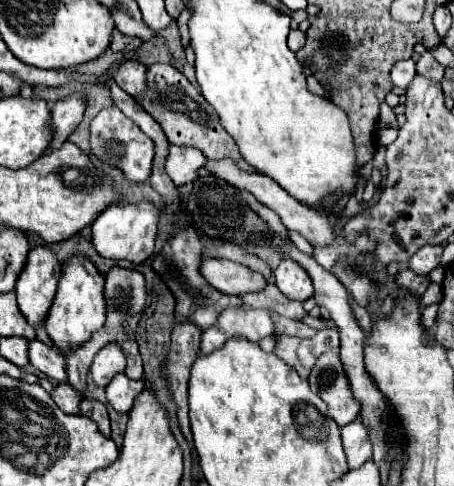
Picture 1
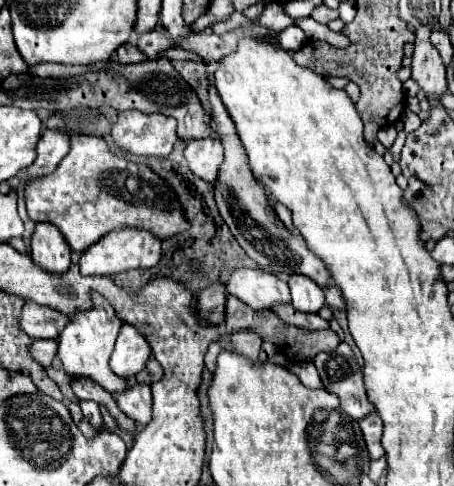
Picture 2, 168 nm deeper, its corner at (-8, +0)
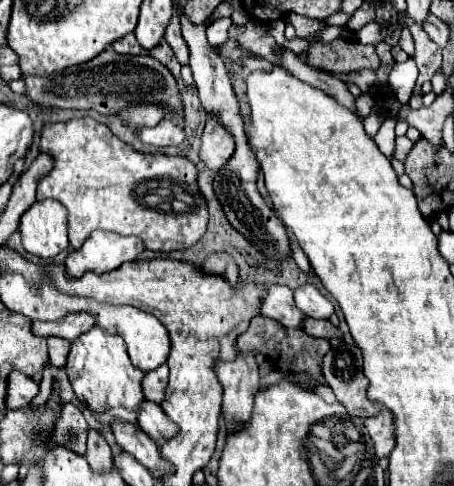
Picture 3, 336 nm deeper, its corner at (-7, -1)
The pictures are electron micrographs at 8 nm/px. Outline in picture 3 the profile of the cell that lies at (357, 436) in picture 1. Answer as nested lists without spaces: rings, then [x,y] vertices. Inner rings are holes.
[[[381,410],[377,416],[367,418],[365,426],[369,430],[369,436],[373,438],[377,458],[389,456],[389,452],[395,446],[395,426],[393,426],[391,412],[389,410]]]

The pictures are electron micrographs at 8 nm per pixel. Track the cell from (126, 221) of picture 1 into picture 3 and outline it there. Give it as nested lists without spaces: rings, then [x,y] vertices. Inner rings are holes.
[[[93,232],[79,250],[65,258],[65,274],[81,278],[85,272],[113,272],[125,262],[137,260],[143,252],[143,242],[137,236],[119,236],[115,232]]]

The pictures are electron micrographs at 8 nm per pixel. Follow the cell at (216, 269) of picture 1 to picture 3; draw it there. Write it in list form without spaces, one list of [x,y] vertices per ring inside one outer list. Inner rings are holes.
[[[265,284],[267,296],[261,304],[261,314],[267,318],[277,320],[287,328],[303,330],[305,314],[293,302],[293,290],[279,284]]]

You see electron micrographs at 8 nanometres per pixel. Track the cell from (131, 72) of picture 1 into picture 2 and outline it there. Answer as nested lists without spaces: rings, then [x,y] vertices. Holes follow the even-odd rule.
[[[124,43],[122,47],[116,49],[116,55],[118,55],[118,63],[122,65],[134,65],[134,63],[144,63],[148,57],[140,51],[136,51],[136,45],[134,43]]]

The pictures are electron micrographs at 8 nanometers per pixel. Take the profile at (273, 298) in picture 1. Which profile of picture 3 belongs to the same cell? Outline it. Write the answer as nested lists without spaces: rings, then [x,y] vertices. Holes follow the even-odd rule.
[[[305,318],[305,332],[327,340],[337,336],[337,328],[329,320],[315,320],[315,318]]]

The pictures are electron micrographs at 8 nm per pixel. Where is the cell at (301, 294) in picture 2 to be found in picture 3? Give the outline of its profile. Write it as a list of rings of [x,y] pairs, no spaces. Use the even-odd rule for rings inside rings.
[[[303,284],[295,290],[295,304],[305,316],[311,318],[327,320],[335,312],[333,304],[313,284]]]

